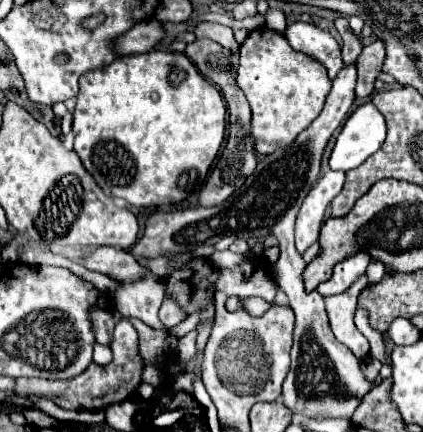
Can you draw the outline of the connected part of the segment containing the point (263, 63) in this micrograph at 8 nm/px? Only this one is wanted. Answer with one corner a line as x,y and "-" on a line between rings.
269,28
253,30
241,44
237,72
237,84
251,106
251,138
259,156
291,146
301,130
321,114
325,98
331,90
325,66
303,52
295,52
283,34

